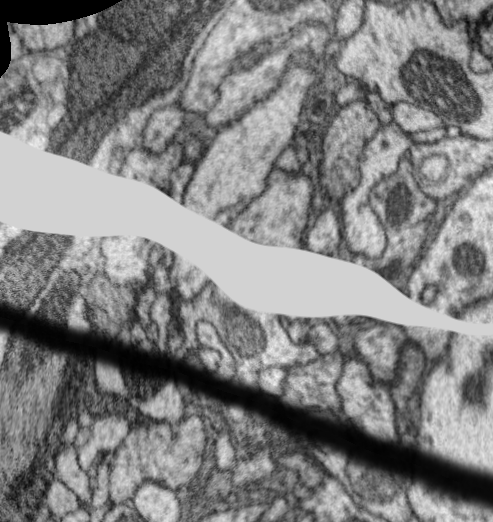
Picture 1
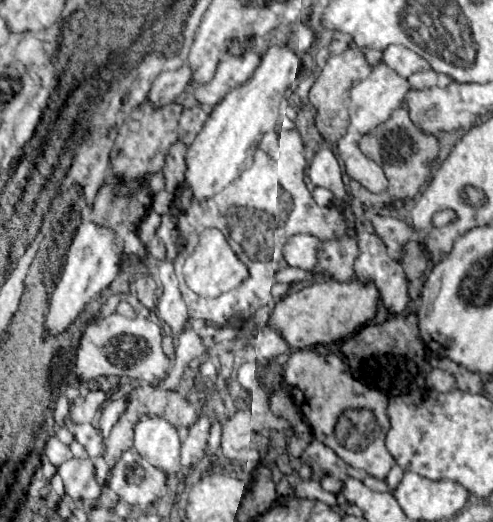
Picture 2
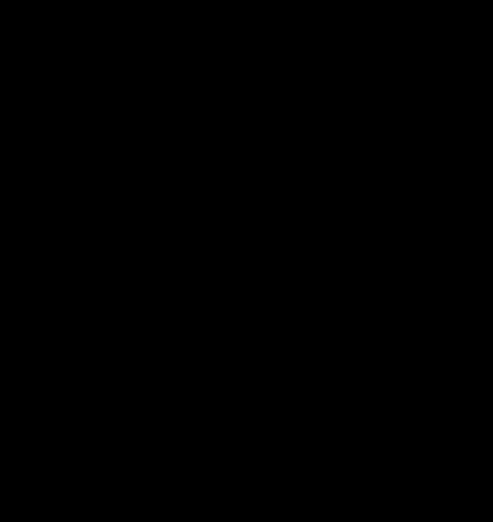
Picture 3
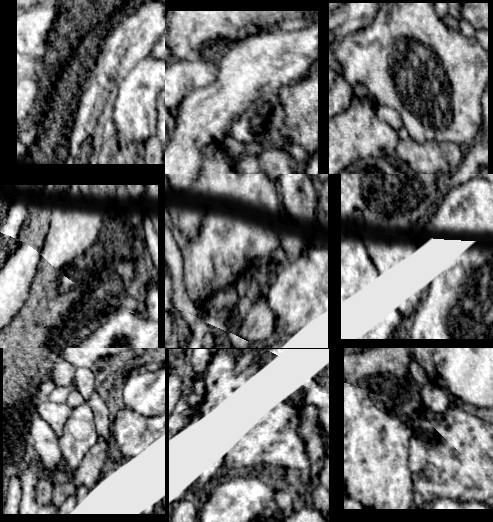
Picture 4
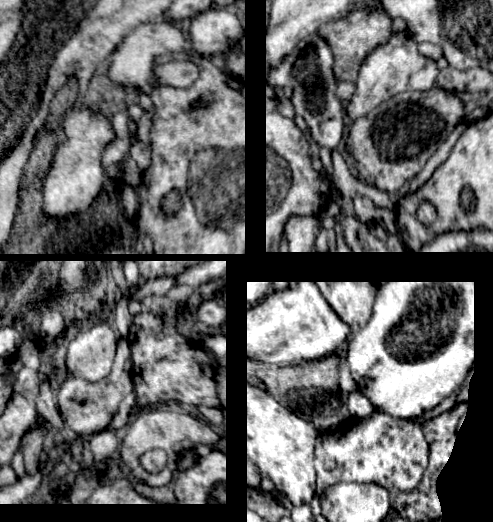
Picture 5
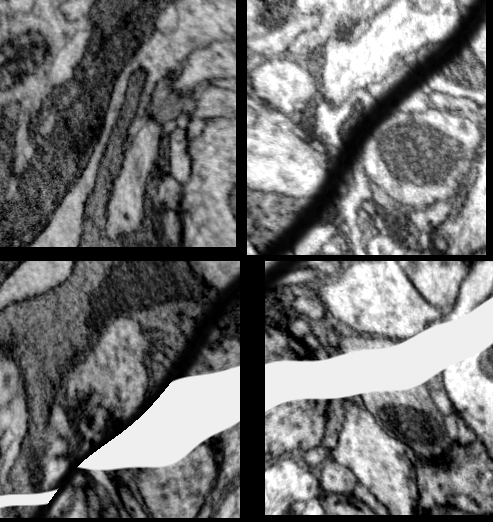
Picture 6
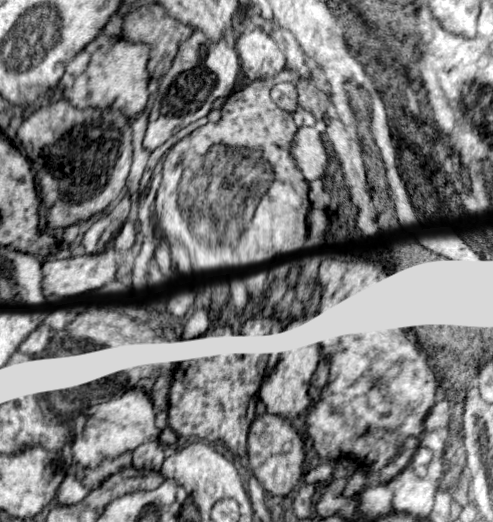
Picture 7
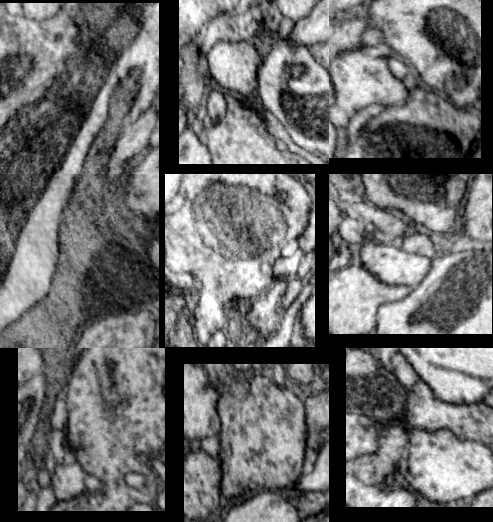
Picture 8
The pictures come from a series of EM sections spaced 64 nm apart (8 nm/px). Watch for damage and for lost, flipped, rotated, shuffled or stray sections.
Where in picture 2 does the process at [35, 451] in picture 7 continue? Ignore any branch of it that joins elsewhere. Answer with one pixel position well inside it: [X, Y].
[422, 500]

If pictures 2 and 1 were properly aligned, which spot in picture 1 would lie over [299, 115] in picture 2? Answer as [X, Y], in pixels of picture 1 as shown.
[311, 165]

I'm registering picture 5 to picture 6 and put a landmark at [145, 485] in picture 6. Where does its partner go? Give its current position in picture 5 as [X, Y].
[69, 400]

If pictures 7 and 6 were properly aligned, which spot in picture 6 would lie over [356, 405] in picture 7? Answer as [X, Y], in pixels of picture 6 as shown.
[120, 409]

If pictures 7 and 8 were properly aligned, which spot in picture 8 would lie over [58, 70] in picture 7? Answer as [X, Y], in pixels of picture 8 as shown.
[422, 69]

